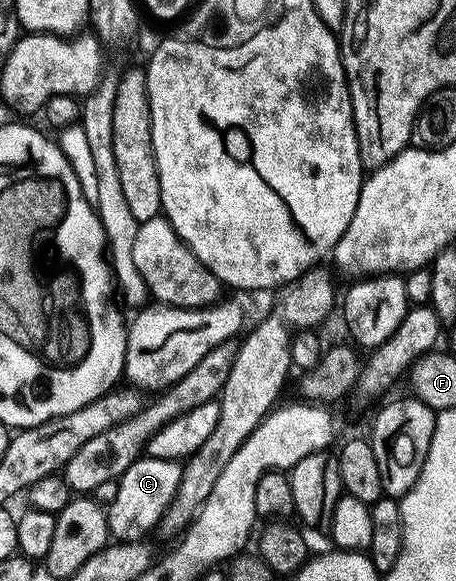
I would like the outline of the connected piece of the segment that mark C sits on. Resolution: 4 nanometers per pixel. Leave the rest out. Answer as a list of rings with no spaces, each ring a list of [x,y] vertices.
[[[144,455],[135,460],[129,470],[120,476],[114,485],[115,497],[111,505],[106,505],[107,530],[110,539],[115,542],[139,542],[147,531],[154,529],[165,510],[173,502],[173,494],[177,494],[177,486],[183,473],[180,461],[162,460]]]

